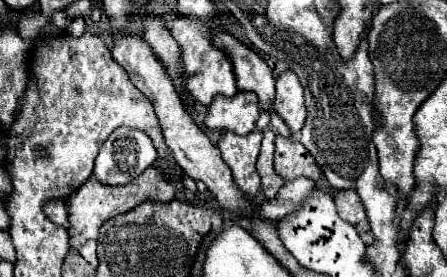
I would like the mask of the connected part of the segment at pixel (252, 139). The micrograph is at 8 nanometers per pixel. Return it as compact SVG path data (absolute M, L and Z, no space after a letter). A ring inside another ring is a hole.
M224 131L218 143L220 155L232 169L236 185L248 195L254 197L260 191L260 175L256 173L256 159L260 153L262 131L252 131L244 137Z

